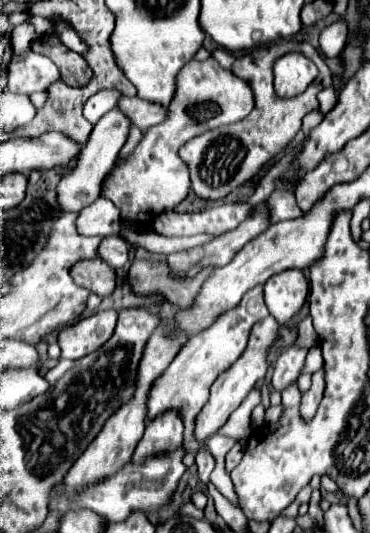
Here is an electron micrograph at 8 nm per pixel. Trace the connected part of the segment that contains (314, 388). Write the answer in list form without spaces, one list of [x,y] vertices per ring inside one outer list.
[[[320,368],[318,372],[312,374],[312,386],[310,386],[310,390],[306,390],[302,394],[302,406],[300,406],[300,410],[302,410],[304,418],[310,420],[310,416],[316,414],[316,408],[318,408],[322,396],[324,396],[324,388],[326,388],[324,368]]]

